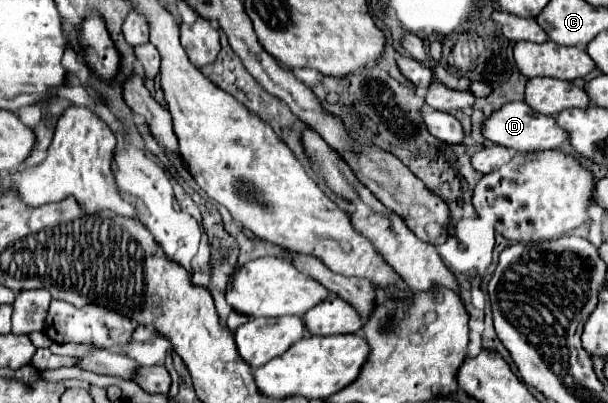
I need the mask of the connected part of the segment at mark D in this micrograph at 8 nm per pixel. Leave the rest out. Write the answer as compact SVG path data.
M513 101L503 105L499 111L495 111L485 123L483 123L483 135L493 145L503 145L509 149L515 149L519 153L533 153L533 151L545 151L545 149L557 149L563 143L569 141L569 133L563 127L557 127L555 117L551 115L537 115L535 111L529 111L529 105L525 101Z

